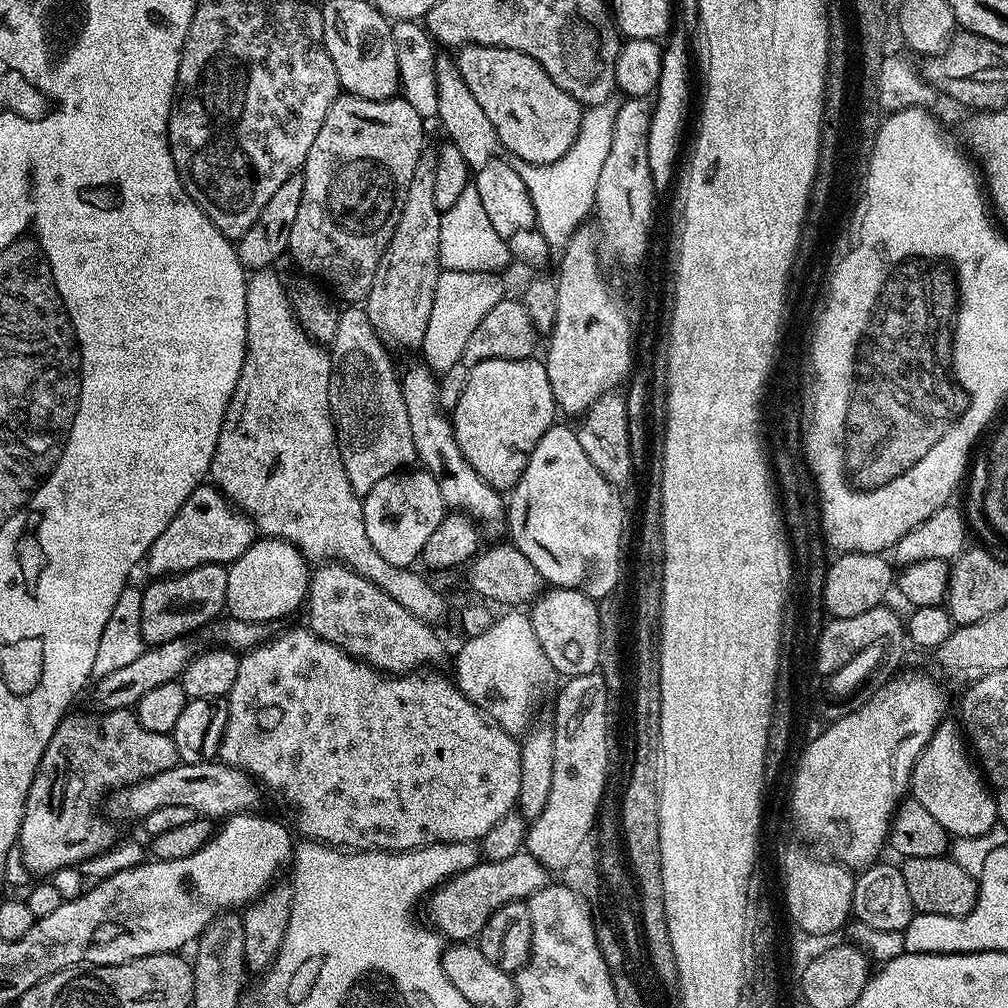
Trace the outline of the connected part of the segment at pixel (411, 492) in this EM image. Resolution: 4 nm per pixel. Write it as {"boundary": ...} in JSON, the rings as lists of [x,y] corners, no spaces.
{"boundary":[[[401,470],[382,478],[382,482],[378,482],[362,498],[366,538],[370,538],[370,546],[374,546],[386,562],[394,562],[394,566],[399,568],[419,561],[426,538],[434,534],[438,522],[442,522],[446,514],[446,505],[440,497],[436,479],[426,470],[412,471],[416,470]]]}

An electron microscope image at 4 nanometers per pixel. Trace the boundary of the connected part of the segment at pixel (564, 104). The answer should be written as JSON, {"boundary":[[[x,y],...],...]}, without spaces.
{"boundary":[[[465,44],[455,62],[475,101],[490,118],[505,153],[513,152],[517,161],[543,165],[570,150],[579,133],[582,105],[569,89],[556,84],[537,60],[518,50]]]}

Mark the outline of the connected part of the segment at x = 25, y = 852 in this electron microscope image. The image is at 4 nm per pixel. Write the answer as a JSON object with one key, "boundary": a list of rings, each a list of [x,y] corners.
{"boundary":[[[119,710],[96,715],[100,716],[82,714],[79,720],[75,720],[72,714],[65,715],[54,730],[50,742],[45,744],[42,758],[36,765],[36,773],[30,777],[28,796],[22,802],[18,850],[26,870],[33,877],[51,877],[56,871],[78,866],[97,852],[112,847],[117,843],[118,835],[111,828],[111,823],[103,824],[96,817],[96,807],[99,804],[101,807],[105,797],[117,789],[136,784],[147,776],[164,772],[178,764],[171,735],[146,730],[131,711]]]}

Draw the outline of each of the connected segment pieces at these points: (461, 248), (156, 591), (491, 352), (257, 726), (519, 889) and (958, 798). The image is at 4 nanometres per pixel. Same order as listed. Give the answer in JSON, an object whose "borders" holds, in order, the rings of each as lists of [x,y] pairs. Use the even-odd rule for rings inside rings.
{"borders":[[[[469,186],[462,197],[450,210],[441,213],[439,228],[439,262],[441,269],[463,272],[500,272],[508,263],[504,261],[504,249],[507,246],[492,228],[490,219],[477,195],[477,190]]],[[[203,564],[191,568],[189,572],[169,575],[167,578],[156,578],[149,588],[143,589],[141,598],[141,634],[149,645],[165,644],[167,640],[183,637],[183,632],[191,628],[200,628],[207,620],[212,620],[226,608],[228,599],[228,568],[223,564]]],[[[505,298],[500,300],[478,322],[478,330],[470,334],[470,342],[466,342],[466,350],[462,350],[460,363],[454,365],[449,372],[443,373],[439,381],[440,395],[438,397],[441,408],[451,410],[455,408],[458,398],[462,398],[462,390],[466,390],[468,373],[474,366],[478,366],[487,360],[527,360],[533,355],[536,348],[538,333],[534,322],[530,320],[530,314],[519,299]]],[[[301,626],[301,628],[292,628],[285,636],[280,636],[277,640],[272,640],[269,644],[253,647],[245,651],[239,657],[240,665],[238,666],[236,681],[233,683],[232,691],[226,696],[228,706],[228,725],[224,728],[223,747],[227,748],[244,748],[237,754],[235,763],[242,766],[243,770],[251,774],[261,785],[265,784],[272,792],[277,792],[284,799],[286,807],[292,811],[292,820],[296,823],[295,831],[301,832],[301,837],[309,841],[319,841],[322,844],[329,845],[341,850],[359,850],[362,852],[408,852],[412,848],[423,848],[425,844],[465,844],[467,842],[480,842],[487,832],[492,831],[494,822],[498,822],[504,815],[511,813],[517,807],[516,799],[518,798],[518,782],[522,774],[520,765],[520,740],[515,735],[506,730],[502,730],[497,724],[493,724],[474,702],[470,702],[462,694],[462,690],[451,679],[448,680],[440,672],[428,672],[432,670],[413,670],[407,674],[385,674],[372,667],[371,664],[364,663],[363,660],[356,659],[350,653],[344,652],[342,648],[326,642],[322,637],[312,633],[311,628]]],[[[526,850],[508,856],[501,862],[485,859],[481,863],[473,863],[471,868],[445,880],[427,897],[427,923],[449,941],[475,941],[501,904],[529,899],[528,896],[539,893],[549,881],[548,870]]],[[[941,720],[918,758],[912,771],[910,796],[926,806],[928,813],[953,837],[981,836],[997,827],[996,801],[990,790],[966,786],[966,782],[970,782],[968,767],[973,763],[970,759],[970,748],[961,729],[955,723],[952,725],[950,720]],[[968,788],[976,792],[970,792]]]]}

